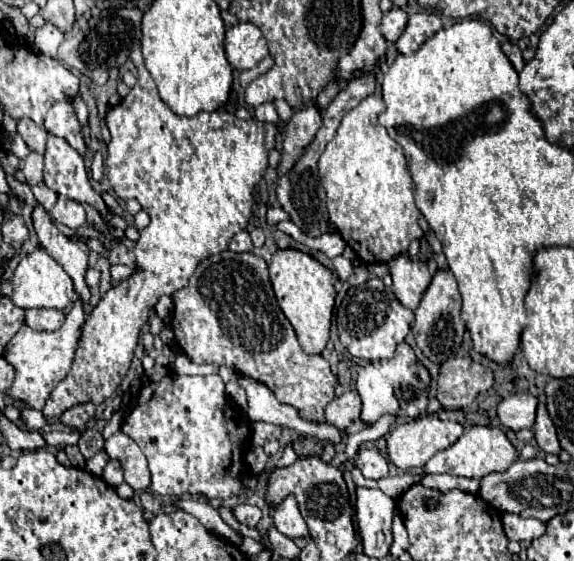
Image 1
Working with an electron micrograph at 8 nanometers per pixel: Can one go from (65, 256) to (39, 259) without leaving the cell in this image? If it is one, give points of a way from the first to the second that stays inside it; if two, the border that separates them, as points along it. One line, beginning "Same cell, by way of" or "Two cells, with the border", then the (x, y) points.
Two cells, with the border (41, 246), (64, 268), (68, 276), (73, 280), (76, 300)

